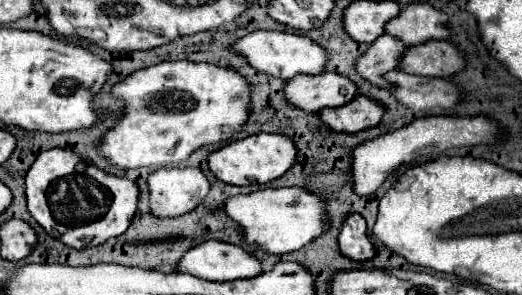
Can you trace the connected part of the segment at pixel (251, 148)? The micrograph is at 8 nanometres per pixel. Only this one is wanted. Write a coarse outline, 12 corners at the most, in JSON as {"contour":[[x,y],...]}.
{"contour":[[265,132],[211,152],[225,184],[265,184],[295,162],[287,136]]}

